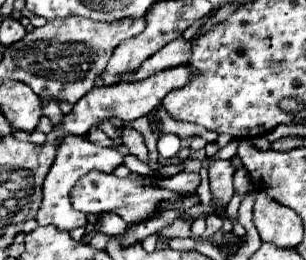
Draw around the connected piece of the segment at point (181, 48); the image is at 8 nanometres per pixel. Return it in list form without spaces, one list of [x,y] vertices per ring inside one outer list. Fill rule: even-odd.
[[[183,37],[181,39],[175,39],[173,43],[167,43],[161,51],[157,51],[153,57],[149,57],[137,73],[123,75],[121,79],[123,81],[137,81],[137,79],[145,79],[147,75],[153,75],[157,71],[169,69],[169,67],[187,65],[191,43],[193,43],[193,39],[191,41],[183,41]]]

